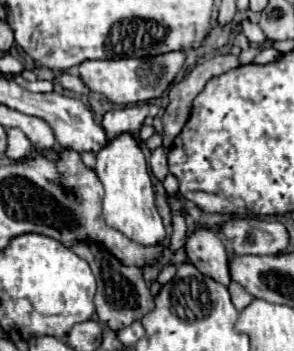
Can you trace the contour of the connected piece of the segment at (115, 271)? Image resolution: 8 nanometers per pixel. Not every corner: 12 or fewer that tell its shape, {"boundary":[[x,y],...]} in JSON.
{"boundary":[[72,249],[98,281],[98,319],[120,331],[154,309],[142,269]]}

